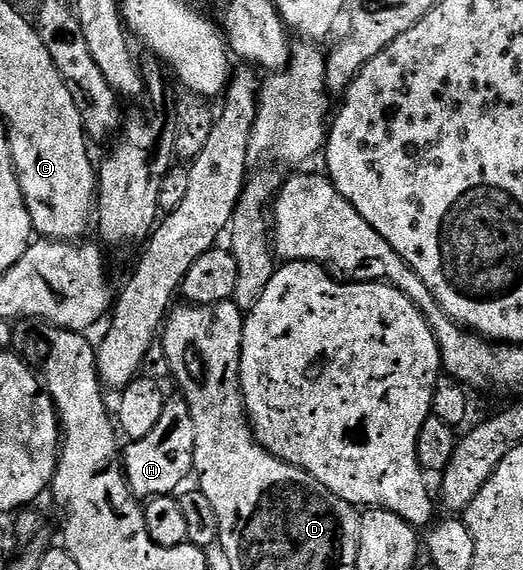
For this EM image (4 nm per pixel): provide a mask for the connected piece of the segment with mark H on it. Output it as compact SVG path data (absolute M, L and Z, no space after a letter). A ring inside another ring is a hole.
M182 395L164 399L161 419L157 426L145 434L145 438L130 441L122 449L123 472L127 475L127 485L131 493L146 502L157 496L170 496L184 487L187 479L192 479L195 470L195 443L197 430L193 430L193 414Z

